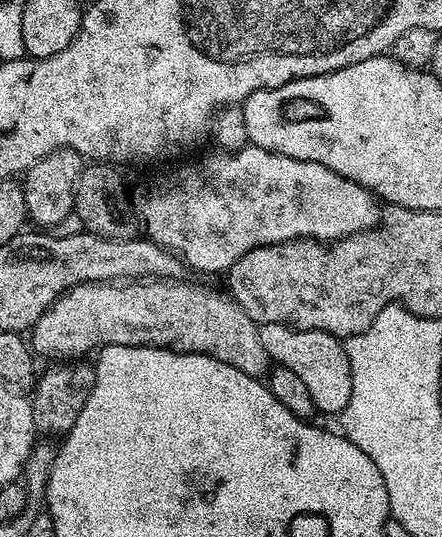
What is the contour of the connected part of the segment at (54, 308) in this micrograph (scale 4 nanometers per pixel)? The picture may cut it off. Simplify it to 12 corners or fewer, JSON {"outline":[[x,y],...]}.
{"outline":[[177,278],[84,282],[31,327],[34,355],[206,354],[268,375],[260,325]]}

